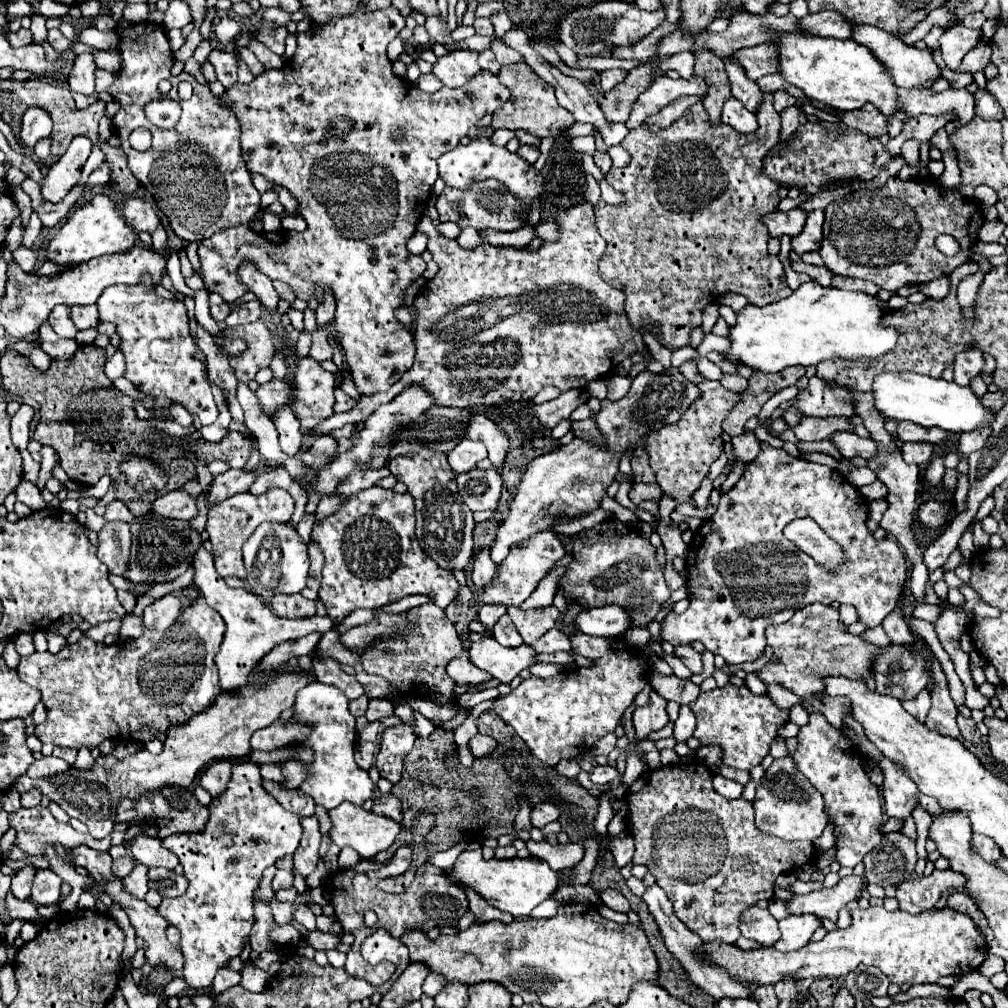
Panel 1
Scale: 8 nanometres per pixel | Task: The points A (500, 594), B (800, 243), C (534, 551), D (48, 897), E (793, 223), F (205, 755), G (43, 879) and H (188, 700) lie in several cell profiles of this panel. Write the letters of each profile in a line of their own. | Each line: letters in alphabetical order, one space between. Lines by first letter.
A C
B
D G
E
F
H

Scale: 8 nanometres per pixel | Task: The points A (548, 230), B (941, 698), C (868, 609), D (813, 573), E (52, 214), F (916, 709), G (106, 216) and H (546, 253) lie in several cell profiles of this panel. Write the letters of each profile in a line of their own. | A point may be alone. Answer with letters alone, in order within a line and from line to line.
A
B
C D
E
F
G
H

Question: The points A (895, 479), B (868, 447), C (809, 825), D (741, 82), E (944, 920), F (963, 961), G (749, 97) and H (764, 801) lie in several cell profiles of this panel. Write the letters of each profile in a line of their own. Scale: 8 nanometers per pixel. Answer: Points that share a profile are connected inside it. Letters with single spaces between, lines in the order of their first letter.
A
B
C H
D G
E F

